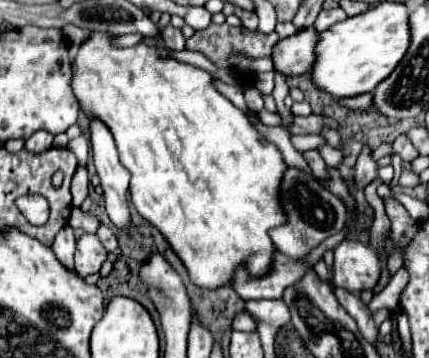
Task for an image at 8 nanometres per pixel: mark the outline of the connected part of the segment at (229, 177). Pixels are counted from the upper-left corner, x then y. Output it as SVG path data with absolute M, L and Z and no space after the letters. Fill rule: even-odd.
M92 33L92 37L80 45L78 55L74 59L74 77L72 77L72 89L80 101L82 111L88 117L96 117L100 121L104 121L108 125L108 129L114 135L118 153L120 153L120 163L132 173L130 179L130 203L136 207L136 211L148 221L152 223L170 243L170 247L174 249L174 253L180 257L180 261L184 263L190 281L200 287L200 289L218 289L224 285L230 285L234 281L234 273L238 267L244 267L252 277L262 277L272 269L272 255L274 255L274 243L268 235L270 229L280 227L286 223L286 213L280 205L280 177L284 177L284 169L286 163L282 159L282 153L278 151L278 147L270 141L264 141L262 135L252 127L248 115L244 111L240 111L238 107L234 107L224 95L220 95L214 87L212 87L212 77L208 71L180 63L176 59L162 59L158 55L158 49L148 47L148 45L134 45L134 47L126 47L126 49L116 49L110 45L110 35L106 33Z

